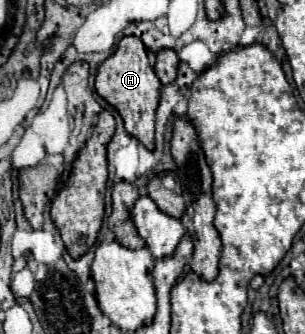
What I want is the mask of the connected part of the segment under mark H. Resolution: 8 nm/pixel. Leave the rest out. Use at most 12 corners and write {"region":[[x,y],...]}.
{"region":[[136,36],[100,64],[96,92],[154,150],[162,82]]}

